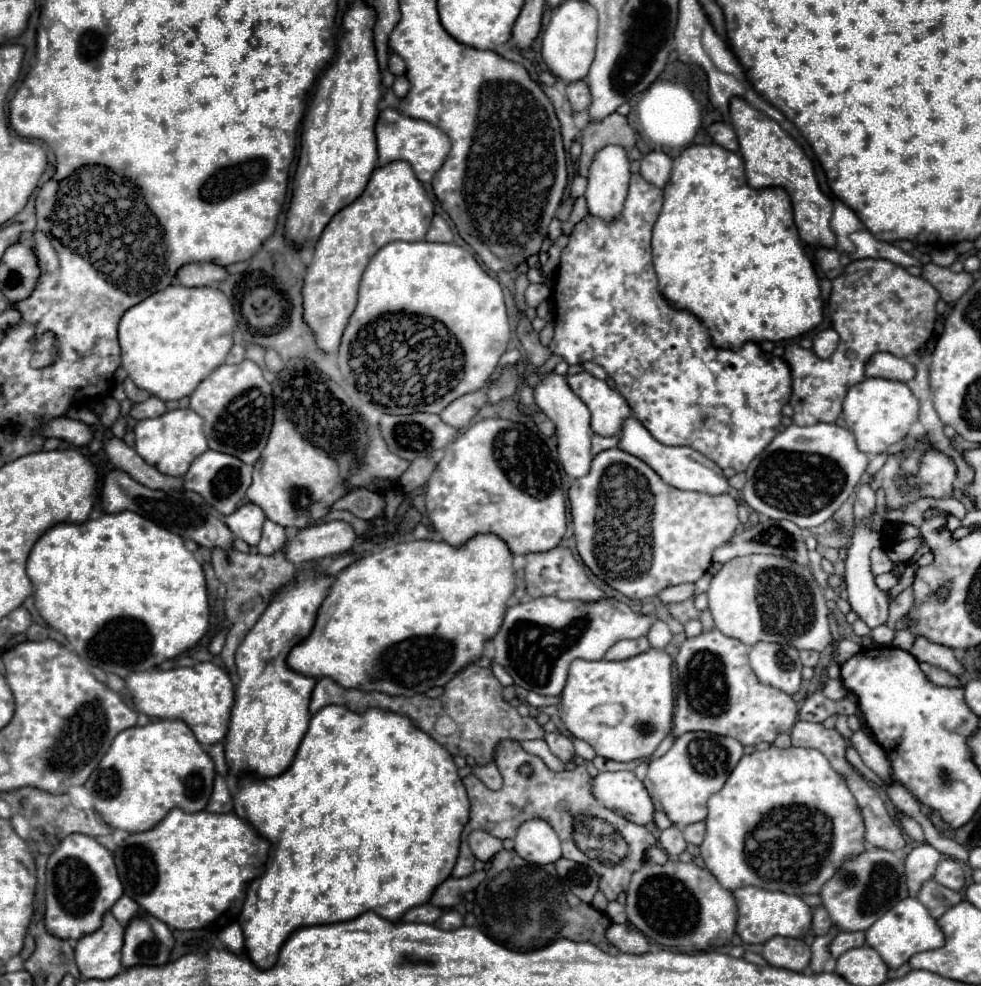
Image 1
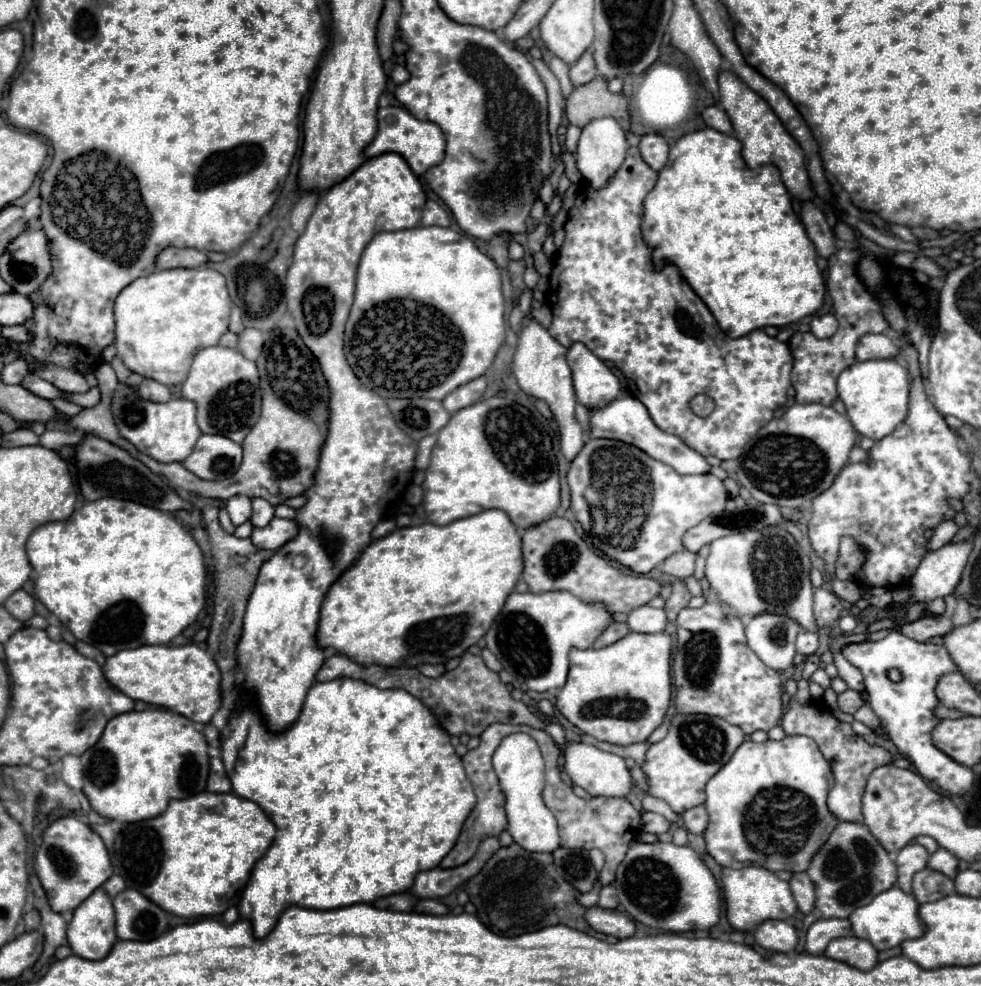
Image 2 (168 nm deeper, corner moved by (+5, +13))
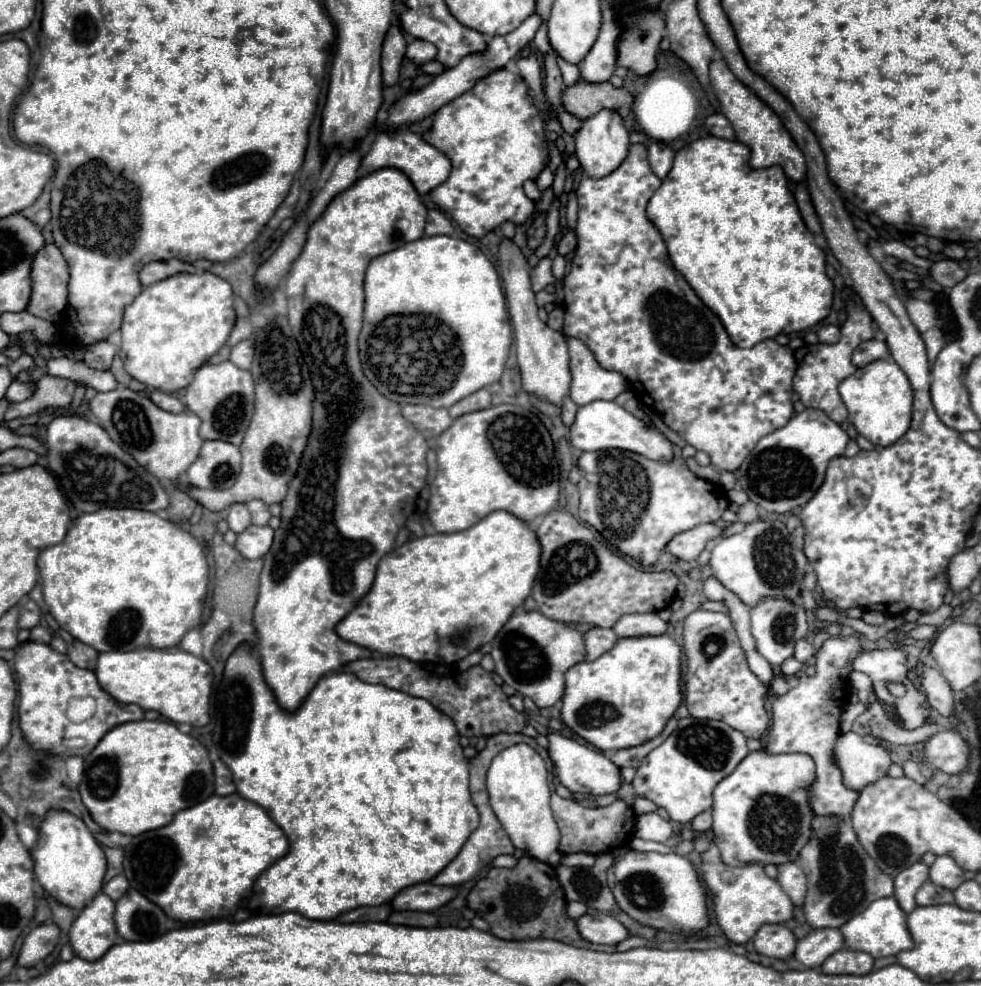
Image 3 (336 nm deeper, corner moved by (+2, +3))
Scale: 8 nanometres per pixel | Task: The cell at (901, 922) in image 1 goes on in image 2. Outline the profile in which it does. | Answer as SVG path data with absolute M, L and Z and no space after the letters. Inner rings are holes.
M894 886L886 892L880 892L870 904L860 906L852 912L852 916L850 916L852 932L854 932L854 936L872 942L872 946L876 950L894 948L904 940L910 940L910 938L924 934L924 926L920 924L920 918L916 916L916 908L918 908L918 904L916 904L914 896L900 892L900 888Z

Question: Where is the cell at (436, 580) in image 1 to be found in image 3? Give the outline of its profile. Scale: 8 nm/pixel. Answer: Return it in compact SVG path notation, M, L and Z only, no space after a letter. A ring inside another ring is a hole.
M497 510L475 526L455 534L431 534L405 542L379 560L371 590L335 626L345 642L383 656L403 656L411 662L453 664L491 642L507 618L531 594L539 572L541 546L533 528L509 512Z

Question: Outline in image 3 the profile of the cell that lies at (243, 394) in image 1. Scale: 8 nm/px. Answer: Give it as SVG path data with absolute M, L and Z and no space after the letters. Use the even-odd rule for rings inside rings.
M233 362L203 364L187 386L183 402L201 418L199 434L203 440L223 440L241 446L243 434L255 414L255 380L249 370L237 368Z

